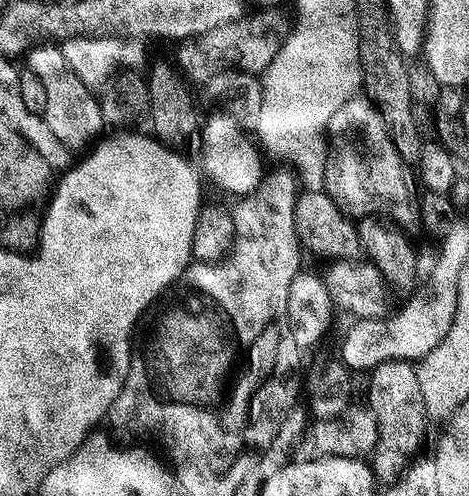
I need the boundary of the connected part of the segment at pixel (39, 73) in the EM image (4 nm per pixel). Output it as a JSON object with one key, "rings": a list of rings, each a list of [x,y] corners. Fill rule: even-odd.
{"rings":[[[43,41],[40,47],[33,47],[26,52],[28,55],[25,67],[36,75],[45,89],[42,116],[49,125],[49,133],[53,133],[53,137],[57,137],[57,141],[65,144],[68,149],[75,149],[75,146],[85,139],[94,140],[100,134],[98,131],[104,130],[105,124],[101,117],[98,98],[93,94],[92,88],[86,87],[77,77],[77,73],[69,69],[62,50],[54,42]]]}

